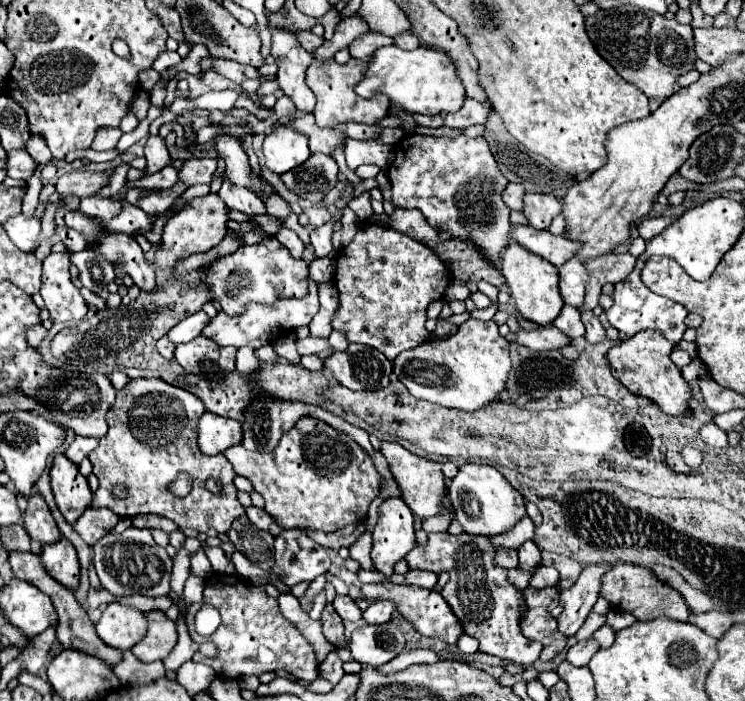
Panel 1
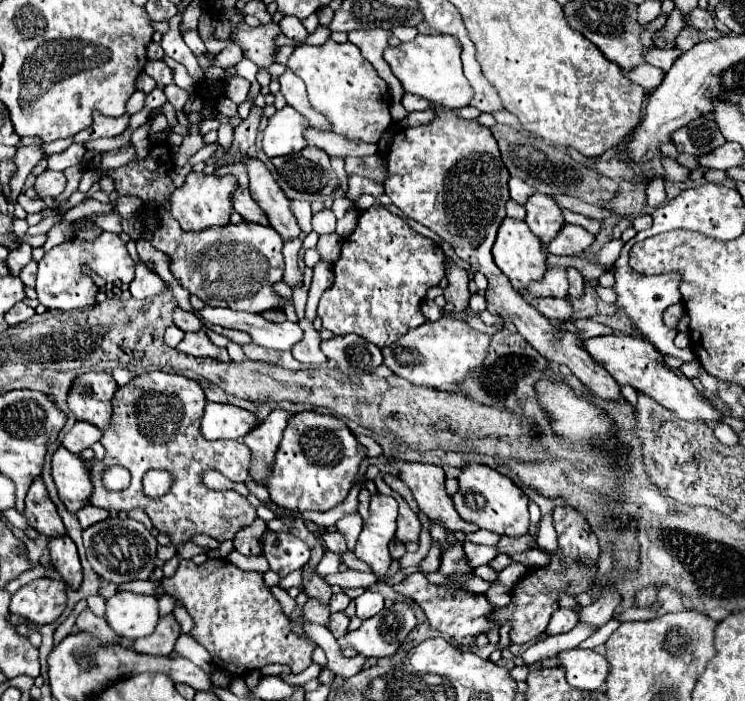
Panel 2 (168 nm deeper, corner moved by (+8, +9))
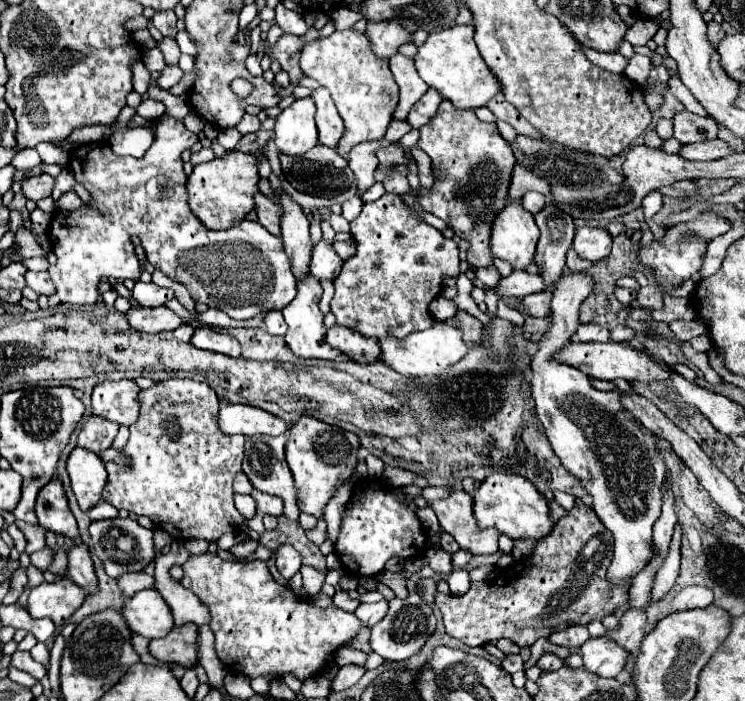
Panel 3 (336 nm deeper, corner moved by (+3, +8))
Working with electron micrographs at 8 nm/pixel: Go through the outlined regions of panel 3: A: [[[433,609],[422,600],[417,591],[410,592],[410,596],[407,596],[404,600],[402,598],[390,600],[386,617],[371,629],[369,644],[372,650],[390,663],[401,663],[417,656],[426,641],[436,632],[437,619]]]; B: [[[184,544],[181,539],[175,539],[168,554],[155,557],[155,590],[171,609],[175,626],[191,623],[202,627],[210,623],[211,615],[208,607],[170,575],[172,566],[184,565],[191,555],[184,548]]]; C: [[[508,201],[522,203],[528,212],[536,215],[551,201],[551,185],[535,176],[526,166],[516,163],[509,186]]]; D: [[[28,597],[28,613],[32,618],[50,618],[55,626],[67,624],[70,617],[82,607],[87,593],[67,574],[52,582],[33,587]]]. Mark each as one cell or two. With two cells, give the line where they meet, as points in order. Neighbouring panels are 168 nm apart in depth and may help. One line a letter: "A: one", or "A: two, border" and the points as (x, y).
A: one
B: one
C: two, border (521, 202), (520, 198), (529, 190), (538, 191), (548, 202)
D: one

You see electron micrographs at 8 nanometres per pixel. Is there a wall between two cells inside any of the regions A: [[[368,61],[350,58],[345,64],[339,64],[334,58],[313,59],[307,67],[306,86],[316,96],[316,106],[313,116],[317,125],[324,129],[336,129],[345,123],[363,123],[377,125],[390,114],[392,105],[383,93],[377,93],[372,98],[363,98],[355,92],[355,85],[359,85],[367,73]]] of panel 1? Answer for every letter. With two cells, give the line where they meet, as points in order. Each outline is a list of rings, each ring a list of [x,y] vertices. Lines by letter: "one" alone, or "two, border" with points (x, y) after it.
A: one

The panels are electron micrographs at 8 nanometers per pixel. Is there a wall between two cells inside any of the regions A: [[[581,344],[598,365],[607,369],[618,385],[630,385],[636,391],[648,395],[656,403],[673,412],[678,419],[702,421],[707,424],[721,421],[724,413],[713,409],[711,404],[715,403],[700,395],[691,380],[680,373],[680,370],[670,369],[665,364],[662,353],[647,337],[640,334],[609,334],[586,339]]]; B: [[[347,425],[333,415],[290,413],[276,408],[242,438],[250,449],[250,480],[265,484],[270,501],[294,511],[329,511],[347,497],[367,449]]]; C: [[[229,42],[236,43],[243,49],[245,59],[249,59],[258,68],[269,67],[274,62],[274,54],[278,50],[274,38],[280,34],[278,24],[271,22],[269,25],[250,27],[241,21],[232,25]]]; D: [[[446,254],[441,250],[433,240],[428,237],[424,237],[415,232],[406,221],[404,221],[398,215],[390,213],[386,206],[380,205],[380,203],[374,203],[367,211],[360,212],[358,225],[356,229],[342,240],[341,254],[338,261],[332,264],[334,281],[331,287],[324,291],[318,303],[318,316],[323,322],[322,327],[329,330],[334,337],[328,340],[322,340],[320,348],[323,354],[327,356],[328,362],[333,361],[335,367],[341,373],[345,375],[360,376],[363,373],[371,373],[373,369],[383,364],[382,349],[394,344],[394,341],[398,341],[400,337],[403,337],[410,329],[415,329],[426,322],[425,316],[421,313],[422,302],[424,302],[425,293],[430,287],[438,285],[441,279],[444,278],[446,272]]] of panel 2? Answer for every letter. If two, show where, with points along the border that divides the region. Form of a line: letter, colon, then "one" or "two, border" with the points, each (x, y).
A: one
B: two, border (292, 414), (282, 431), (273, 456), (271, 468), (262, 483)
C: one
D: two, border (335, 336), (348, 333), (358, 334), (381, 349)

